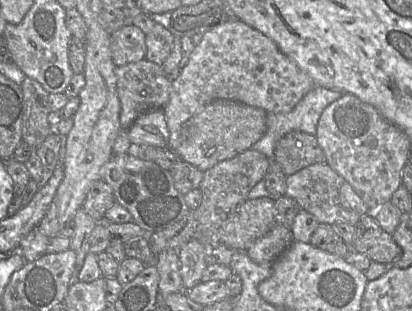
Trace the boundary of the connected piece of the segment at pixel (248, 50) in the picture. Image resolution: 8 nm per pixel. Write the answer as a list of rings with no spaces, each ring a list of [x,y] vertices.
[[[239,19],[227,20],[203,34],[200,44],[192,51],[189,62],[172,82],[169,102],[164,107],[169,130],[167,147],[175,151],[180,146],[183,141],[184,124],[213,100],[237,101],[262,108],[267,113],[286,113],[315,86],[313,79],[286,56],[272,39]]]

